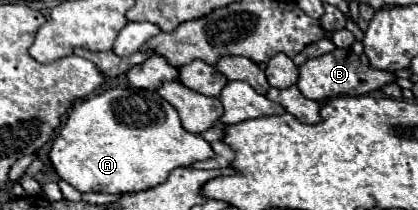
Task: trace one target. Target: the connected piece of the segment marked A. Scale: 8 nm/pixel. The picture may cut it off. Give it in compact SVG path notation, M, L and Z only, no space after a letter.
M133 87L109 89L75 103L67 115L65 125L61 127L59 135L53 139L53 145L49 149L49 161L55 173L81 193L143 191L147 187L163 183L163 179L167 179L167 175L175 167L187 167L191 163L209 159L211 155L215 155L211 151L211 145L203 137L183 131L175 107L171 107L165 99L159 99L157 91L133 89Z

